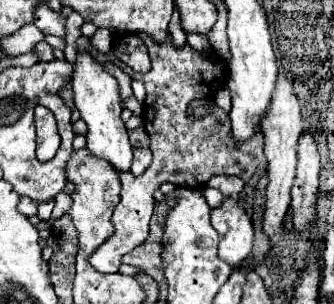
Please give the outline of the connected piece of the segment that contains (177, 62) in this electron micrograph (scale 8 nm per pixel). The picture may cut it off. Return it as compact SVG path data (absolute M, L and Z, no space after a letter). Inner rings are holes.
M140 33L140 37L148 45L152 69L148 73L136 73L124 65L122 65L122 69L132 79L142 81L146 85L148 99L144 101L142 121L144 121L144 129L150 135L150 149L152 149L154 159L152 159L152 165L138 177L132 173L120 175L122 201L120 201L120 205L116 205L114 219L112 219L116 225L116 231L88 259L92 263L92 267L100 273L116 273L120 267L122 255L132 251L136 245L140 245L148 237L148 223L150 223L150 217L152 217L154 205L156 205L152 193L156 189L160 189L162 183L170 181L178 187L194 189L198 185L204 185L210 177L220 175L220 173L236 175L246 181L254 175L258 165L264 161L262 133L258 133L248 145L244 145L244 149L236 149L236 145L232 145L232 139L228 137L230 117L214 103L210 105L210 115L206 115L204 119L188 117L188 103L192 99L200 99L200 97L210 99L216 93L216 89L226 81L224 63L218 61L218 65L216 65L216 61L214 61L216 57L206 57L206 55L190 49L188 45L184 45L182 49L176 49L176 47L172 47L170 39L160 45L152 45L152 41L148 41L148 37L144 37L142 33Z

